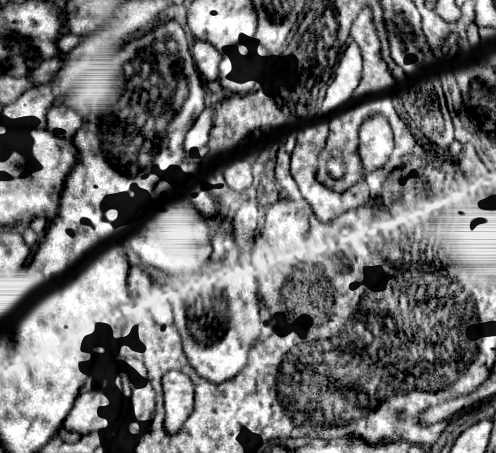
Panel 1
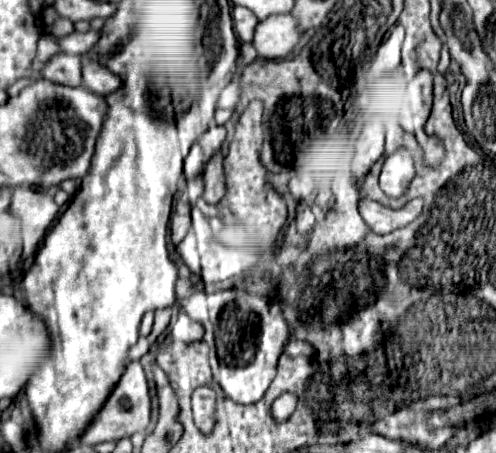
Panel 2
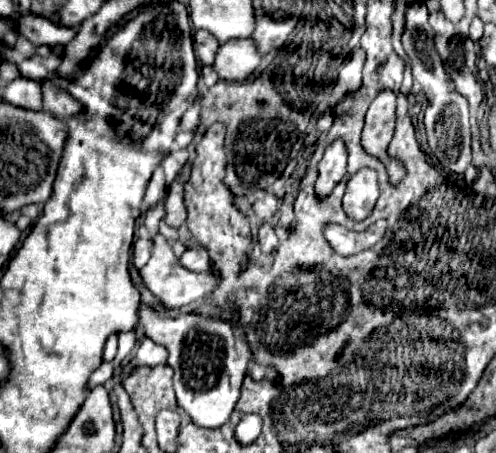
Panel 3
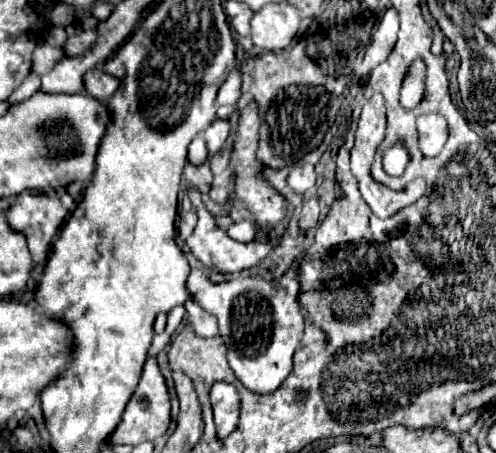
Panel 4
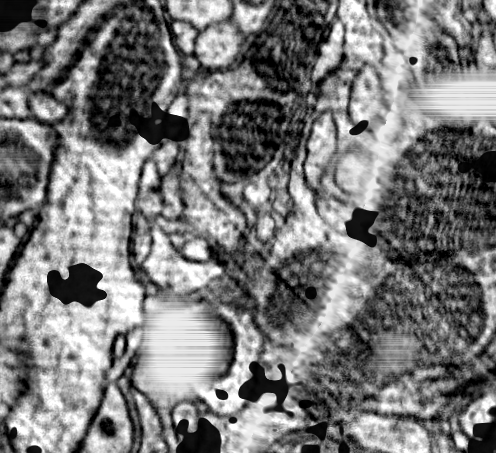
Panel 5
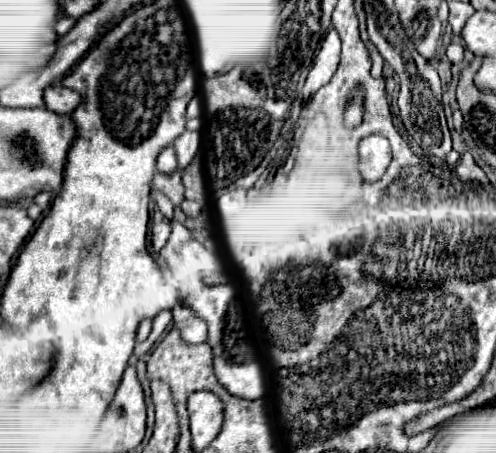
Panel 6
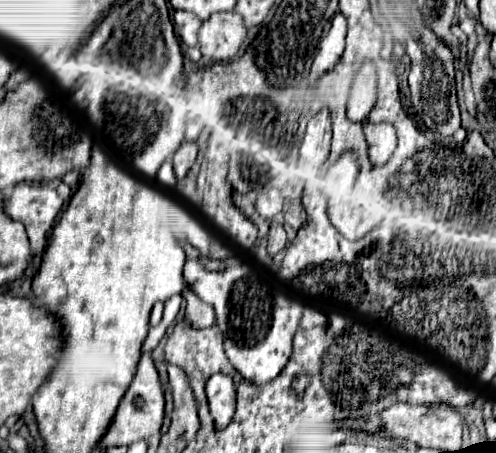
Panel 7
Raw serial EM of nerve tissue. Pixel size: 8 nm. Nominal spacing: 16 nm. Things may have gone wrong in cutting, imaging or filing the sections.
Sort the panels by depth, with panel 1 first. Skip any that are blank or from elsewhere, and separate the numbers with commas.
1, 6, 4, 7, 5, 2, 3

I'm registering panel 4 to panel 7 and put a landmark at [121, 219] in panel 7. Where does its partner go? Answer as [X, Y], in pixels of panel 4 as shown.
[123, 232]

